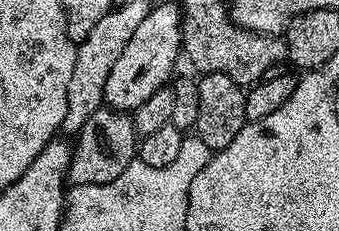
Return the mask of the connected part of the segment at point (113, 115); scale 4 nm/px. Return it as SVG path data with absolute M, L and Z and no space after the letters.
M106 106L98 108L81 126L74 137L71 161L67 167L67 182L71 186L97 186L101 182L113 182L137 158L137 133L135 121L128 113Z

